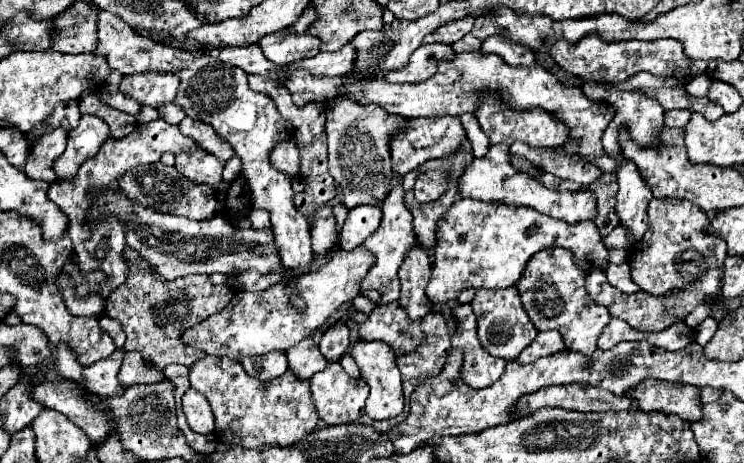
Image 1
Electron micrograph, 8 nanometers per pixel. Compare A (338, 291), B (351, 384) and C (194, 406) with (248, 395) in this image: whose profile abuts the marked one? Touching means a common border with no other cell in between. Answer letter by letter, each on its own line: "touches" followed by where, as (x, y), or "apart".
A: touches (222, 357)
B: touches (313, 402)
C: touches (208, 404)

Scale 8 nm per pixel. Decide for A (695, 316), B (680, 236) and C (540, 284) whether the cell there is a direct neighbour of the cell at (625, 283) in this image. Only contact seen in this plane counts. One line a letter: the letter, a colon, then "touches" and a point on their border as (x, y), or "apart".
A: apart
B: touches (631, 278)
C: apart

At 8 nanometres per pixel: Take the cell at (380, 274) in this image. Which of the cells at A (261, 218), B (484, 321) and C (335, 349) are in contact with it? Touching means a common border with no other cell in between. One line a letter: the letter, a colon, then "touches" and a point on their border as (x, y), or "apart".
A: apart
B: apart
C: apart

